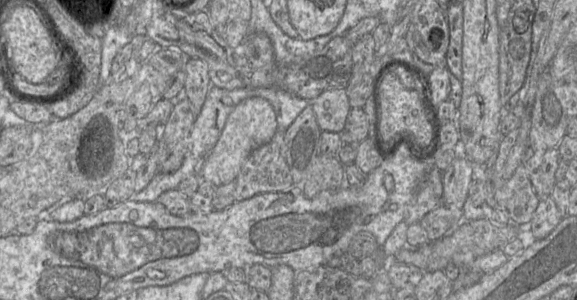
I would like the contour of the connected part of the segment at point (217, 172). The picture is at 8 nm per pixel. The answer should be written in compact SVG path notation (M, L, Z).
M250 97L238 103L228 115L219 138L200 164L199 177L214 187L235 181L249 154L268 143L278 131L276 114L262 97Z

